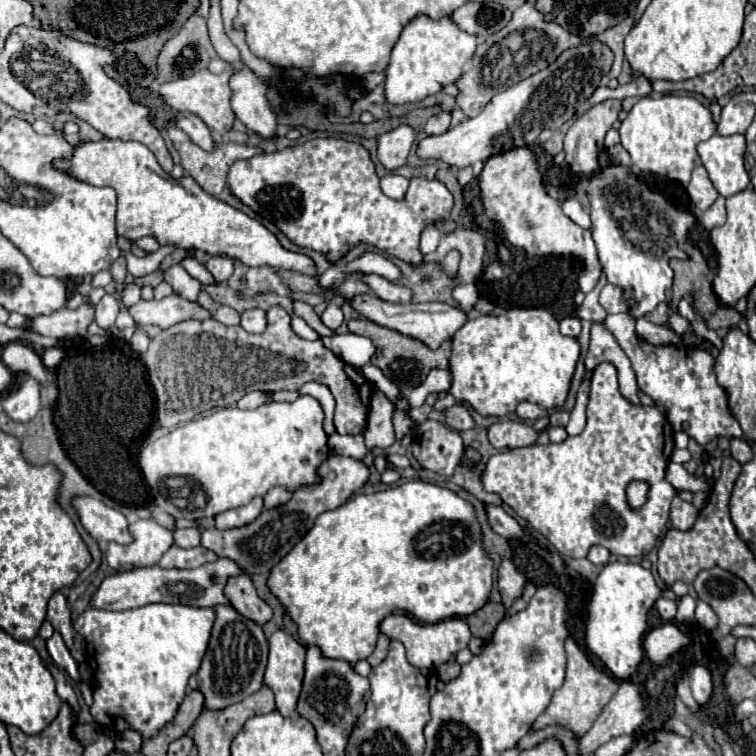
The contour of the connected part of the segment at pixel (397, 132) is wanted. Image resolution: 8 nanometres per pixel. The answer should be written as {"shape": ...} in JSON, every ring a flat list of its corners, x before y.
{"shape":[[401,124,379,136,377,156,387,170,397,170,407,162,407,154,415,142,415,130,407,124]]}

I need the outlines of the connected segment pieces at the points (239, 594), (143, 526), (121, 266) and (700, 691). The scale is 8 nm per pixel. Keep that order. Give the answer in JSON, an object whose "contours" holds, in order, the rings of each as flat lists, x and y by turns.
{"contours":[[[247,574,233,576,225,586,225,596,241,616,257,622,259,626,269,622,273,616,273,610,257,596,255,586]],[[137,520,129,530,135,538,131,544,107,546,105,558,115,572,157,566,159,558,175,544,173,532,159,526,155,520]],[[119,256,119,258,111,264,109,272,113,274,113,278,115,278,115,282,117,282,117,290,121,290,121,288,123,288,123,278,125,278,125,274,127,274,125,258,123,258,123,256]],[[695,666,693,668,693,674,691,674,691,692,693,692,693,698,699,704,707,704,709,702,713,686,711,686,711,672,705,666]]]}

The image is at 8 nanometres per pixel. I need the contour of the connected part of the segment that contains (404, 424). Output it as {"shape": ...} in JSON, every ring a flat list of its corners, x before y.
{"shape":[[395,410,393,424,395,424,397,438,403,438,403,436,405,436,405,434,409,434,409,432,411,432,411,428,413,428,413,422,411,422,409,414,407,414,407,412,401,412,401,410]]}

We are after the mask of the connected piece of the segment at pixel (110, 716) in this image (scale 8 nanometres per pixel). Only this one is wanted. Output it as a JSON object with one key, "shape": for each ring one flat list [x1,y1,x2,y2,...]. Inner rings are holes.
{"shape":[[147,604,133,610,111,612,87,608,77,616,73,628,85,638,87,662,93,672,93,704,89,708,93,720,109,730,137,730,143,740,157,736,169,724,185,694,189,678,199,670,205,656,215,612,211,608,191,608,183,604]]}

